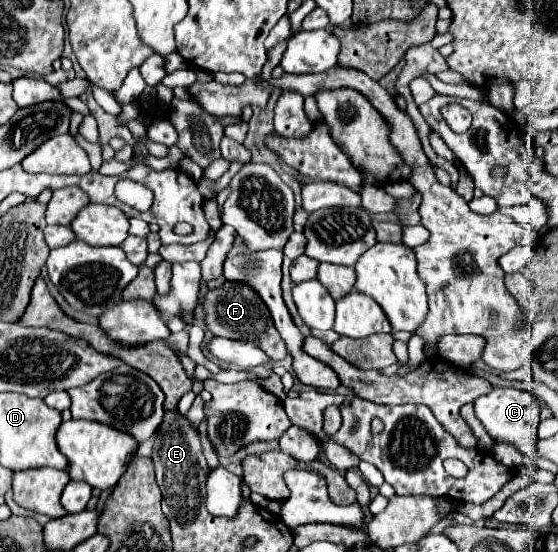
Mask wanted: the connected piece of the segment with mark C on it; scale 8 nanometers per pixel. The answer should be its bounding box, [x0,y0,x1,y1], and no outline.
[474,388,540,458]

